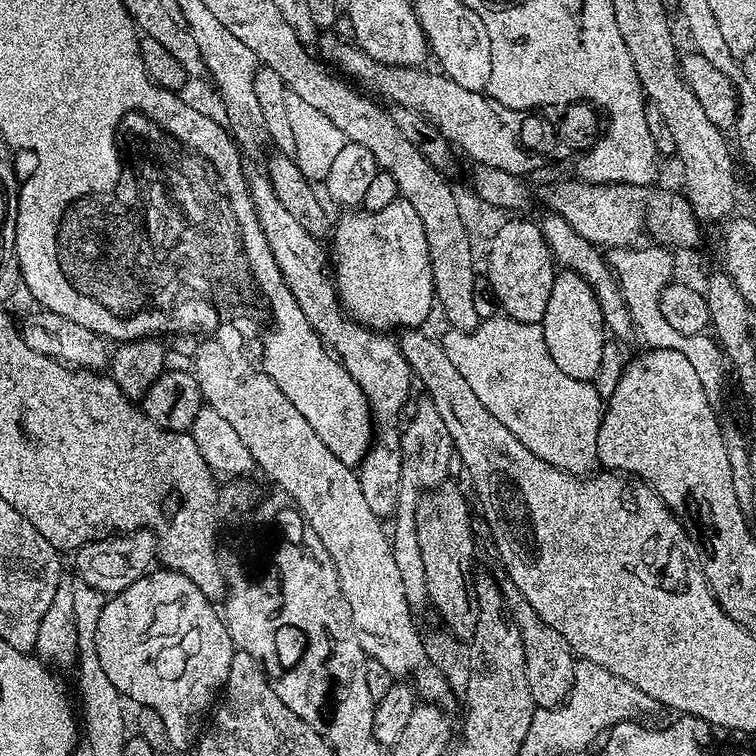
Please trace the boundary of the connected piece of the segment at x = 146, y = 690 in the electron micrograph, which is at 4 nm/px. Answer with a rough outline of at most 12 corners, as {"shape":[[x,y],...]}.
{"shape":[[165,567],[105,599],[98,662],[189,751],[230,674],[217,605]]}

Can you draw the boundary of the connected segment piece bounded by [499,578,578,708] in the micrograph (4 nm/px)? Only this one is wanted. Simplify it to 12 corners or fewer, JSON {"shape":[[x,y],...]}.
{"shape":[[512,580],[499,585],[522,634],[537,708],[563,704],[578,663]]}

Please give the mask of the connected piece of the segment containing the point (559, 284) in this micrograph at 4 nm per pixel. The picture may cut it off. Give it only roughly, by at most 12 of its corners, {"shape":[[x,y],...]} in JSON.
{"shape":[[557,271],[542,327],[554,366],[595,381],[606,329],[586,277]]}

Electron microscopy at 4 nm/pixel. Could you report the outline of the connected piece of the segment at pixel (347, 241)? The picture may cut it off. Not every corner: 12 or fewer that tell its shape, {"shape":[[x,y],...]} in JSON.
{"shape":[[403,198],[334,228],[340,306],[387,333],[434,312],[430,250]]}

